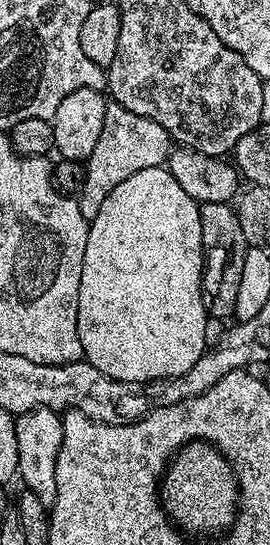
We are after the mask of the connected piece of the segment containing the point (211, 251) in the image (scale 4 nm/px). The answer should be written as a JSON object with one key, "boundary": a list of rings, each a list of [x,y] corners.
{"boundary":[[[204,203],[199,208],[199,216],[203,242],[203,304],[212,320],[230,320],[235,314],[237,292],[241,286],[241,272],[248,248],[239,212],[231,203]]]}

